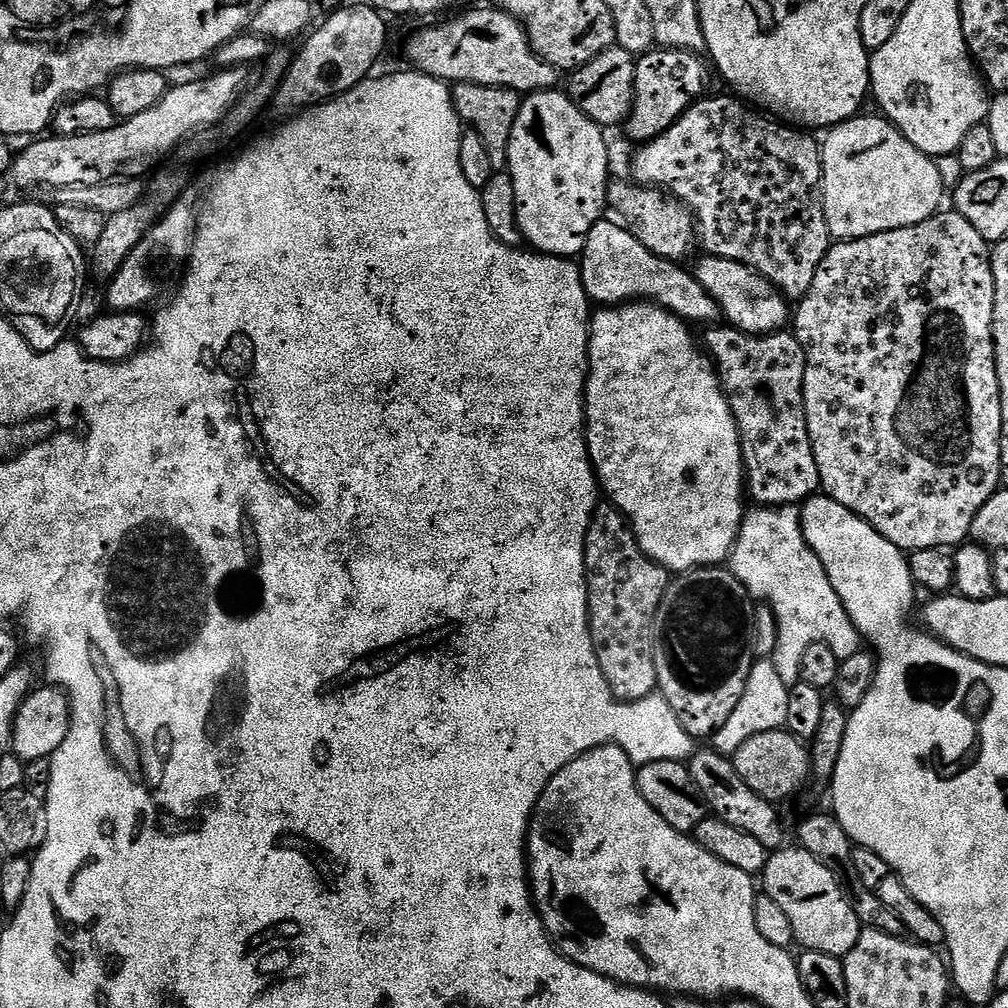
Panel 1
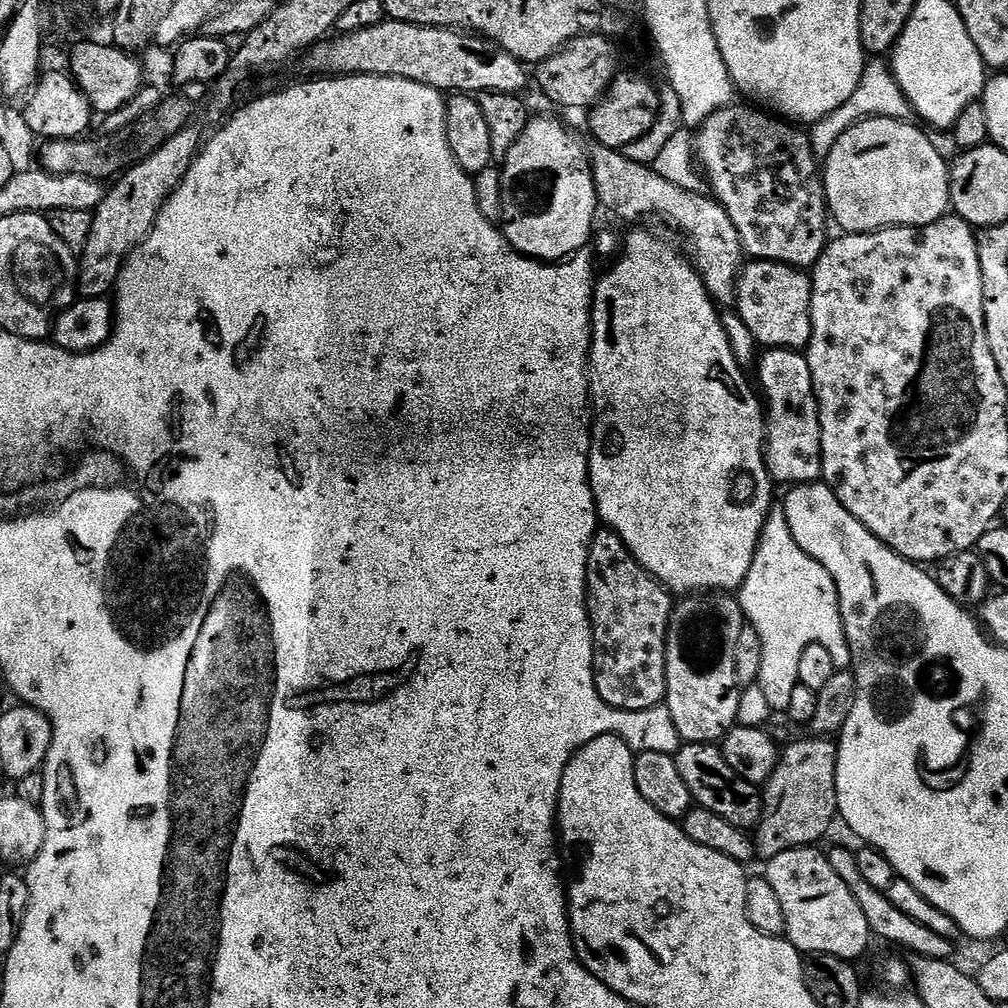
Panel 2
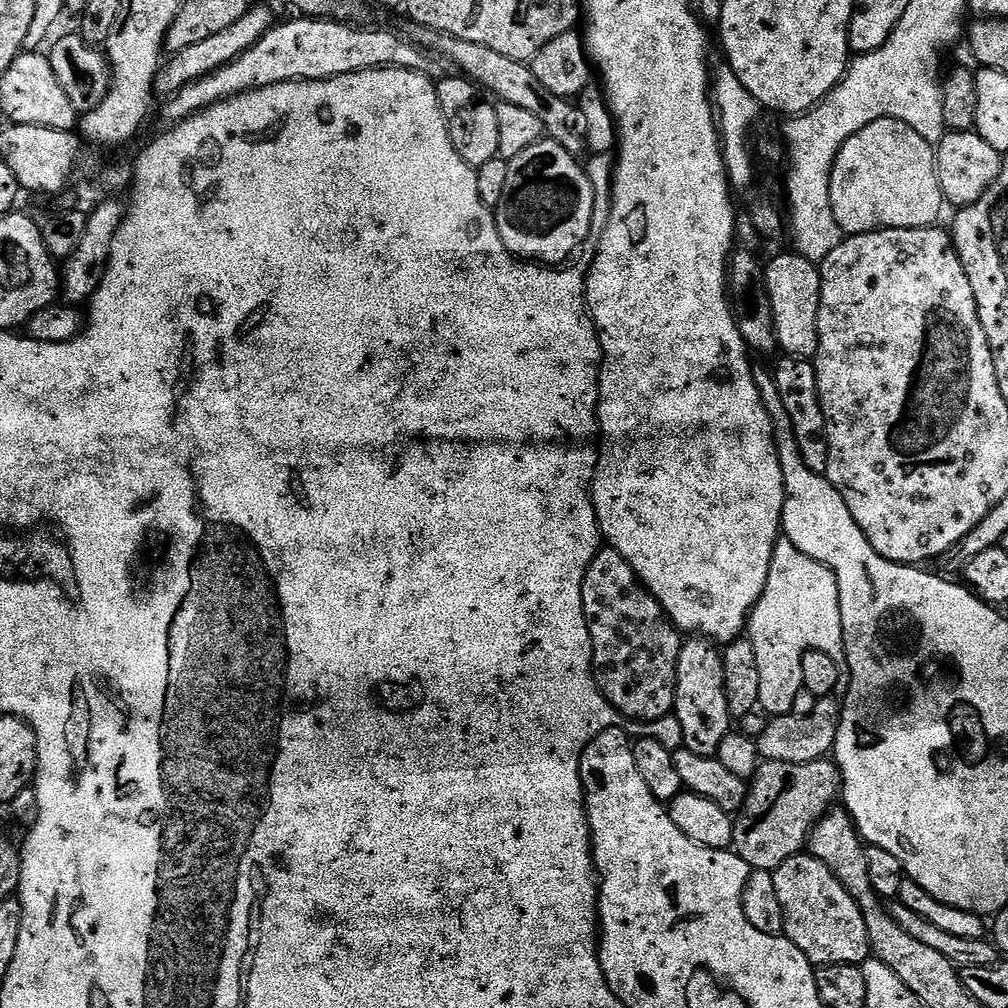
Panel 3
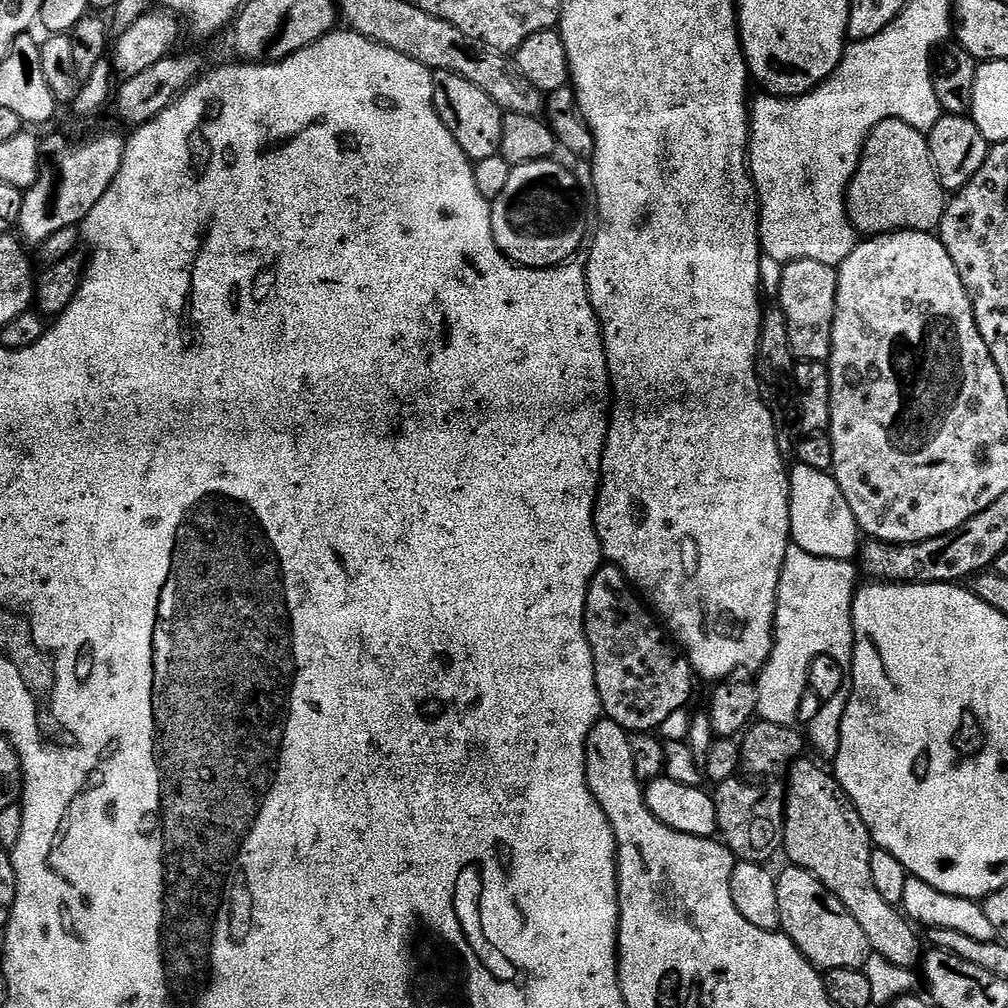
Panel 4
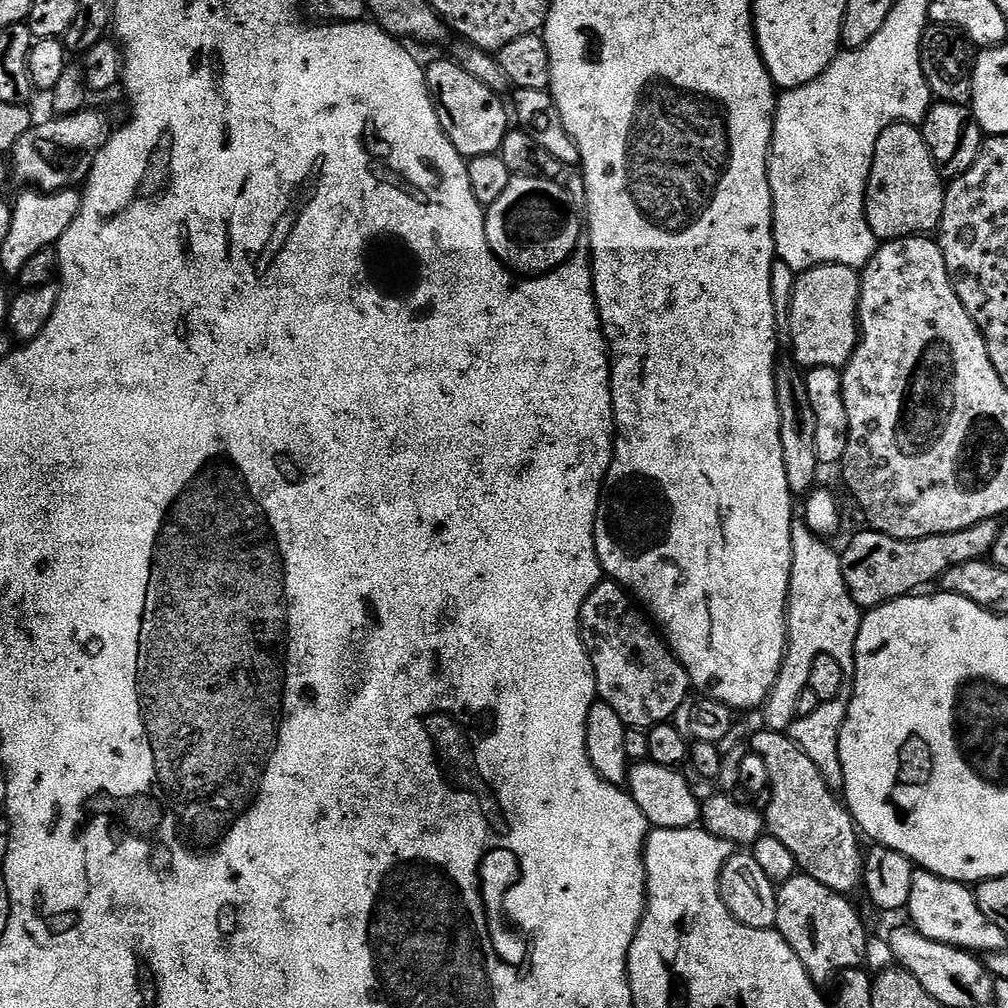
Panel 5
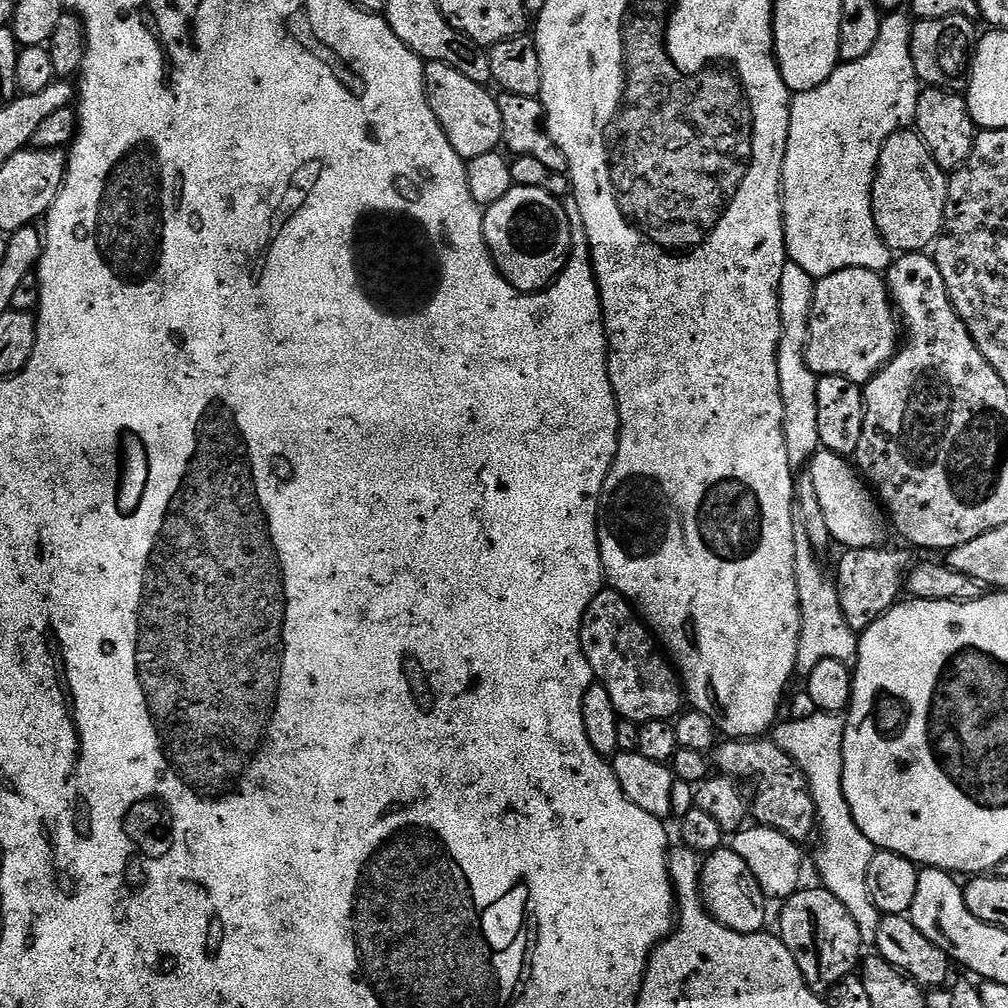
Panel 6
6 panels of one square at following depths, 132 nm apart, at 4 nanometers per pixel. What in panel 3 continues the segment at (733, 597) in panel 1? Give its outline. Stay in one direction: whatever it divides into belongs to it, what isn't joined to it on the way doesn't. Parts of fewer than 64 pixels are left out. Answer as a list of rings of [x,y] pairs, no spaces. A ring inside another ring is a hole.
[[[688,638],[680,645],[676,675],[676,707],[674,714],[682,726],[683,747],[694,754],[715,756],[722,738],[733,731],[734,717],[726,702],[726,674],[721,649],[713,641]]]

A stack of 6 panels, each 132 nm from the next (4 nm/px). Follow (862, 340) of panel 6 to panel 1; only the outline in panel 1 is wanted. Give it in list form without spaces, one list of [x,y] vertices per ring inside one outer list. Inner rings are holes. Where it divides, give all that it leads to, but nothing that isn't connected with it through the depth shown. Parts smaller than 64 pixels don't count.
[[[707,254],[694,267],[694,274],[702,286],[720,304],[721,313],[729,316],[731,323],[741,332],[749,334],[775,334],[787,329],[790,324],[788,304],[784,292],[761,272],[748,264],[737,260],[728,260],[724,256]]]

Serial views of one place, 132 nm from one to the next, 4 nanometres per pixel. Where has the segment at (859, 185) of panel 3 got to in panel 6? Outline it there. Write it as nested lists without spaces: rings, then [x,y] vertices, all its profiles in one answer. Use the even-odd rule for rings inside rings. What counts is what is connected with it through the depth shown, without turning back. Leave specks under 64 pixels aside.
[[[905,130],[895,132],[882,146],[876,177],[872,183],[872,209],[878,234],[888,243],[893,253],[923,252],[939,241],[944,230],[944,207],[948,197],[948,181],[945,169],[938,167],[930,150],[922,142],[919,132]]]

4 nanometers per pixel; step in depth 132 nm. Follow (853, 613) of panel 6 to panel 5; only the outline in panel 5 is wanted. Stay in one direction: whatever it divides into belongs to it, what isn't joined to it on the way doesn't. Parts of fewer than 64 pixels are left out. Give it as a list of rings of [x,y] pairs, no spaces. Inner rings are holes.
[[[996,520],[978,522],[966,530],[958,530],[954,534],[934,534],[930,538],[918,538],[917,540],[895,540],[881,532],[863,530],[848,544],[845,552],[839,553],[842,566],[842,578],[846,578],[846,586],[850,590],[850,598],[862,610],[871,610],[882,606],[891,600],[897,600],[903,596],[913,595],[923,584],[935,585],[946,570],[958,566],[962,562],[974,562],[985,559],[991,553],[994,542],[998,538],[1001,525]]]

